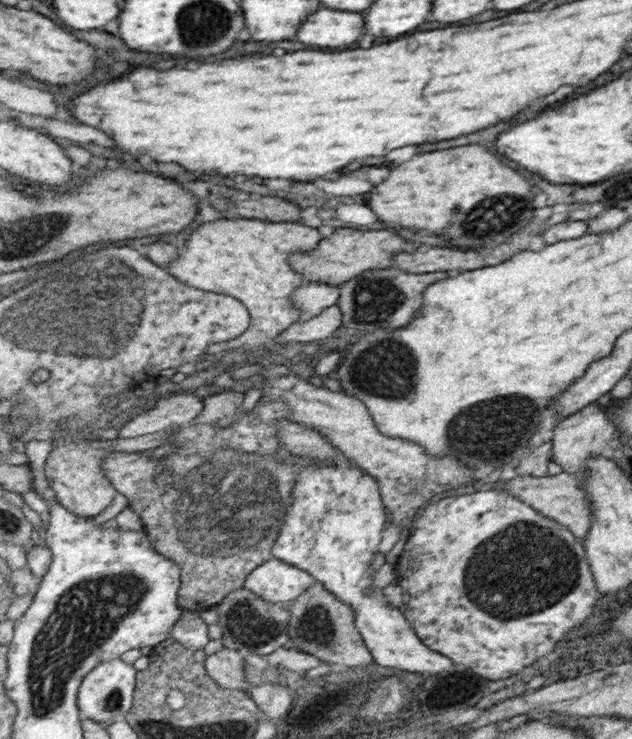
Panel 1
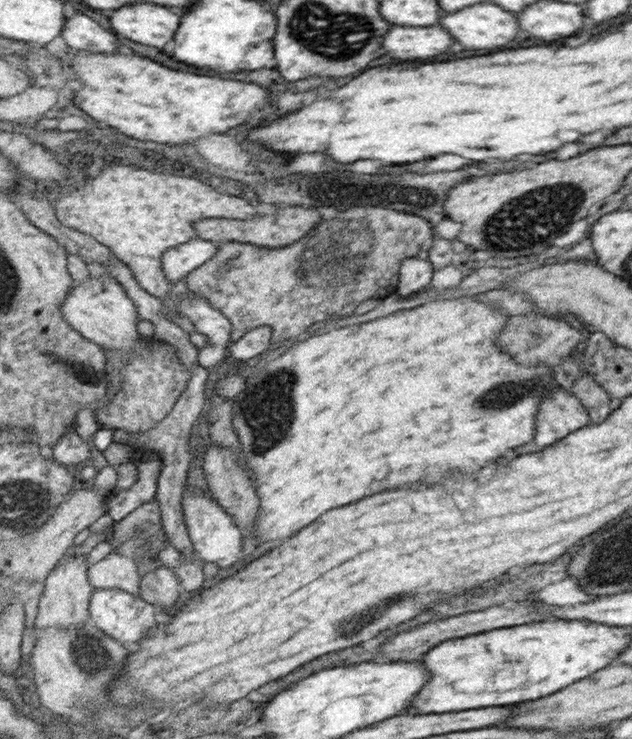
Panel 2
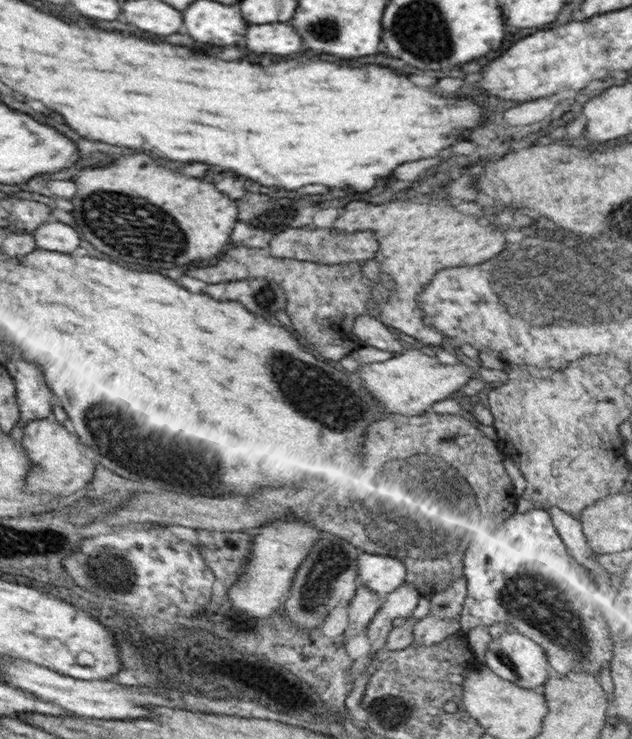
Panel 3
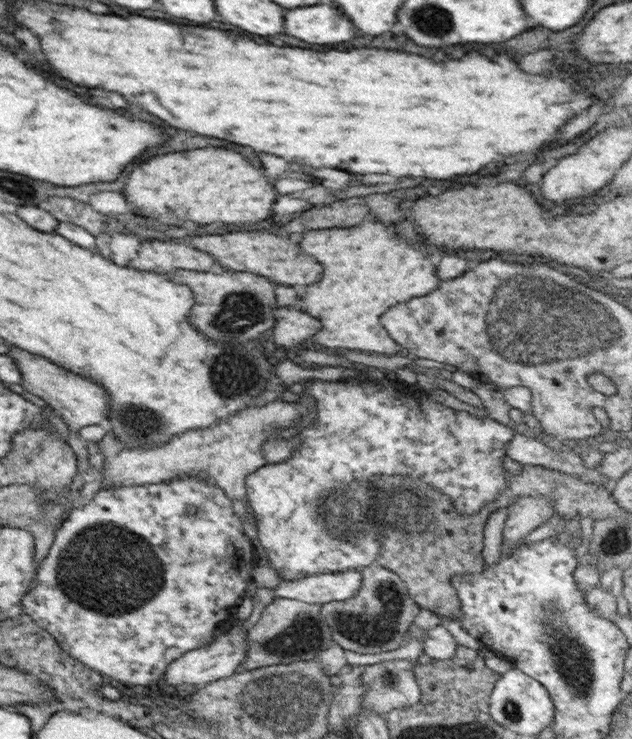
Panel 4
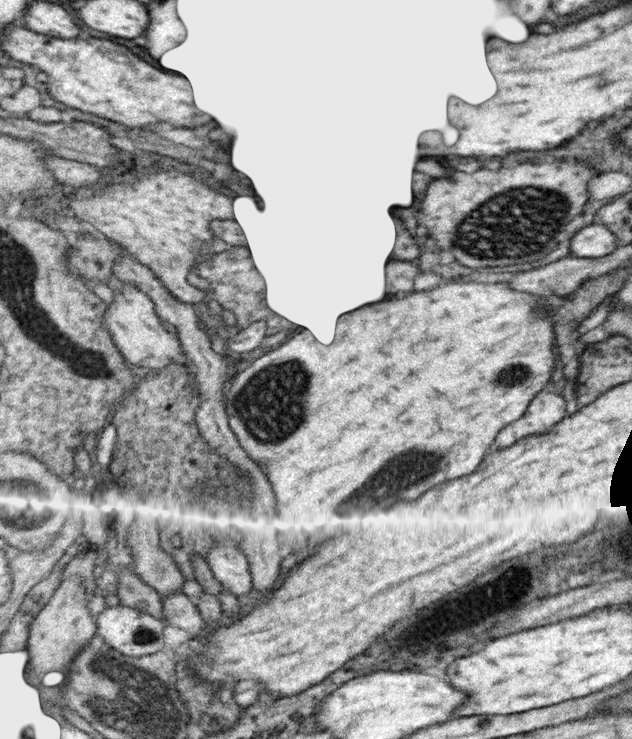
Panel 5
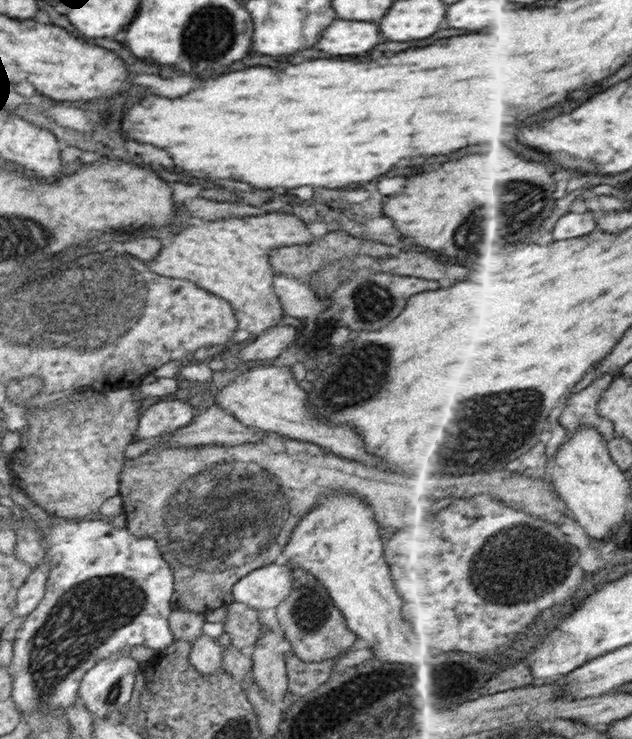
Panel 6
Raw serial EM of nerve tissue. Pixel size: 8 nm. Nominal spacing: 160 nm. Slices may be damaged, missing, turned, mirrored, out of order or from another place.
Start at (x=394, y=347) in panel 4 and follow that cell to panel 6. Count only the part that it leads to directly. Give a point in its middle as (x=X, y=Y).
(x=230, y=258)

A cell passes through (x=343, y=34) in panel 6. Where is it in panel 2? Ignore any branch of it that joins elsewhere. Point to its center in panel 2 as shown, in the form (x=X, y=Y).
(x=404, y=42)

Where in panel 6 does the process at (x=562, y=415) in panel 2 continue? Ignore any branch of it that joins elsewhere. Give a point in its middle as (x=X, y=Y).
(x=586, y=479)

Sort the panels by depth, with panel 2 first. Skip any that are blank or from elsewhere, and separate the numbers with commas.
2, 5, 3, 6, 1, 4

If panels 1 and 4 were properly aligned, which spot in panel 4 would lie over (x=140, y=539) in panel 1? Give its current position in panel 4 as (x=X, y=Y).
(x=491, y=539)

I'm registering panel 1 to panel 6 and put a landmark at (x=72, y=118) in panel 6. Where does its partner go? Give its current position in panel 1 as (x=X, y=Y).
(x=73, y=111)

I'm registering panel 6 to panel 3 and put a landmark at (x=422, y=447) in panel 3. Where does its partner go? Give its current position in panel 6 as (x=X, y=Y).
(x=229, y=453)

